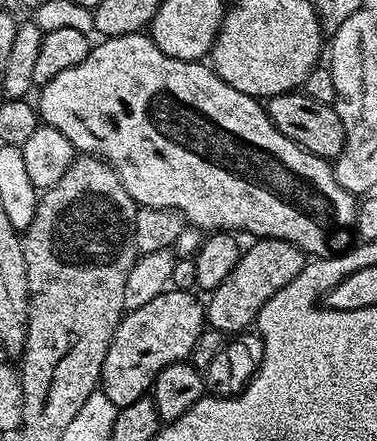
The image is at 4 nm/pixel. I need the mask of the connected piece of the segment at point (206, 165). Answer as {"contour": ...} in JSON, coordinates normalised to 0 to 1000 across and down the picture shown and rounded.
{"contour":[[[358,73],[342,82],[292,82],[263,95],[268,100],[257,98],[239,113],[239,122],[228,122],[228,132],[207,141],[207,150],[186,159],[164,159],[154,177],[143,177],[130,190],[103,202],[101,261],[125,288],[164,295],[164,304],[175,304],[175,313],[204,347],[260,354],[271,363],[284,363],[313,395],[324,422],[334,422],[345,449],[361,456],[369,469],[462,472],[480,481],[507,515],[533,519],[552,531],[660,526],[660,537],[668,540],[756,544],[790,558],[828,585],[846,585],[873,569],[870,517],[894,508],[902,517],[931,519],[942,510],[947,447],[912,431],[907,422],[897,422],[889,379],[873,365],[857,363],[851,354],[801,340],[790,322],[769,322],[769,313],[759,313],[759,304],[740,299],[727,277],[716,277],[708,243],[682,220],[642,213],[642,204],[621,204],[621,195],[599,195],[599,186],[589,186],[589,177],[578,177],[578,168],[565,163],[549,143],[475,136],[430,122],[430,113],[419,113],[401,79]]]}

